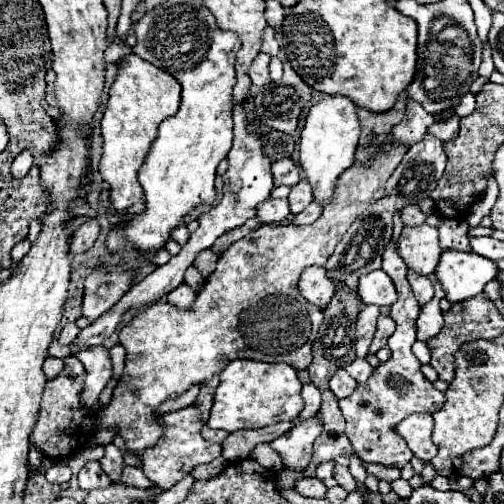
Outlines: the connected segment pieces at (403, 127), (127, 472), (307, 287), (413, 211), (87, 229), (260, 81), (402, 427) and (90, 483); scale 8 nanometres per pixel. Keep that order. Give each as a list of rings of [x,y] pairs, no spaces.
[[[408,98],[406,100],[406,114],[404,120],[394,126],[392,136],[396,138],[396,144],[414,144],[420,142],[424,138],[424,134],[428,132],[428,126],[434,122],[434,116],[428,114],[420,102]]]
[[[126,466],[121,474],[121,482],[138,488],[150,488],[150,480],[138,467]]]
[[[306,268],[302,272],[298,288],[300,288],[302,296],[310,304],[318,306],[320,310],[324,310],[328,306],[328,302],[332,300],[334,292],[336,292],[334,282],[330,282],[330,278],[326,278],[326,270],[324,268]]]
[[[406,206],[406,208],[402,208],[400,216],[402,216],[404,226],[420,226],[426,220],[426,216],[420,212],[418,206]]]
[[[90,218],[86,224],[82,224],[74,232],[72,246],[70,246],[72,248],[72,254],[84,254],[86,250],[90,250],[94,246],[98,234],[100,234],[100,224],[94,218]]]
[[[260,52],[260,54],[254,58],[254,62],[252,62],[250,70],[248,70],[248,74],[250,74],[250,78],[252,78],[252,84],[258,86],[258,88],[262,88],[266,82],[270,82],[268,62],[270,62],[270,56],[264,54],[264,52]]]
[[[410,414],[406,420],[398,424],[400,436],[406,440],[408,448],[422,462],[430,462],[438,452],[434,442],[430,440],[434,428],[434,420],[430,414]]]
[[[90,462],[86,464],[80,474],[78,474],[78,486],[86,492],[90,490],[96,490],[96,488],[106,488],[110,486],[110,478],[102,472],[100,464],[98,462]]]

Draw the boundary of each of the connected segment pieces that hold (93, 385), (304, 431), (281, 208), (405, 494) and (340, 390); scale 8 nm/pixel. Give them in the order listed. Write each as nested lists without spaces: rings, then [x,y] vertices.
[[[100,344],[100,346],[90,346],[90,348],[84,348],[84,350],[78,350],[78,352],[74,352],[74,356],[86,368],[82,402],[88,410],[98,410],[98,396],[112,376],[110,352]]]
[[[318,416],[296,424],[290,432],[272,440],[272,448],[280,454],[284,468],[294,472],[304,472],[312,458],[314,440],[322,432],[322,420]]]
[[[268,198],[266,202],[262,202],[262,206],[258,206],[258,220],[262,224],[282,222],[288,214],[290,214],[290,208],[288,208],[288,200],[286,198],[282,198],[282,200]]]
[[[399,478],[391,483],[392,490],[402,499],[408,499],[412,493],[412,488],[407,480]]]
[[[338,370],[338,374],[334,374],[334,376],[330,378],[330,390],[332,390],[332,394],[334,394],[336,398],[346,398],[346,396],[350,396],[350,394],[354,392],[356,384],[358,384],[358,382],[356,382],[346,370]]]

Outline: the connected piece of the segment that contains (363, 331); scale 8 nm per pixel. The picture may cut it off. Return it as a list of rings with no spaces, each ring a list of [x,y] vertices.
[[[362,306],[358,320],[356,320],[356,356],[366,358],[368,346],[372,342],[372,336],[376,332],[376,320],[380,316],[378,306]]]

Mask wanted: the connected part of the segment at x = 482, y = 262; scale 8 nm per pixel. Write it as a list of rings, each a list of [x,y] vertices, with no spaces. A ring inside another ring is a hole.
[[[444,250],[436,266],[436,278],[444,290],[444,298],[452,304],[470,300],[484,290],[484,286],[498,274],[492,260],[474,252]]]

